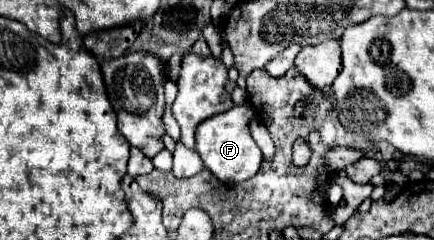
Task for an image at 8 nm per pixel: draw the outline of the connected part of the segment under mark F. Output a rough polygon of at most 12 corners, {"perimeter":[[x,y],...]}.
{"perimeter":[[252,106],[200,122],[196,152],[224,184],[250,180],[264,156]]}

